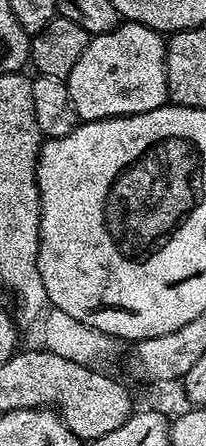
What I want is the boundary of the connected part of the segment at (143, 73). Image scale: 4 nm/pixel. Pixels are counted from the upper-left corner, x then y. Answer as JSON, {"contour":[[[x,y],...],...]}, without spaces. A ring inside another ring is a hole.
{"contour":[[[129,21],[119,22],[108,33],[93,36],[84,53],[80,53],[80,61],[72,65],[72,73],[65,78],[70,103],[76,109],[79,120],[124,117],[167,106],[170,90],[166,84],[166,44],[163,32]]]}

